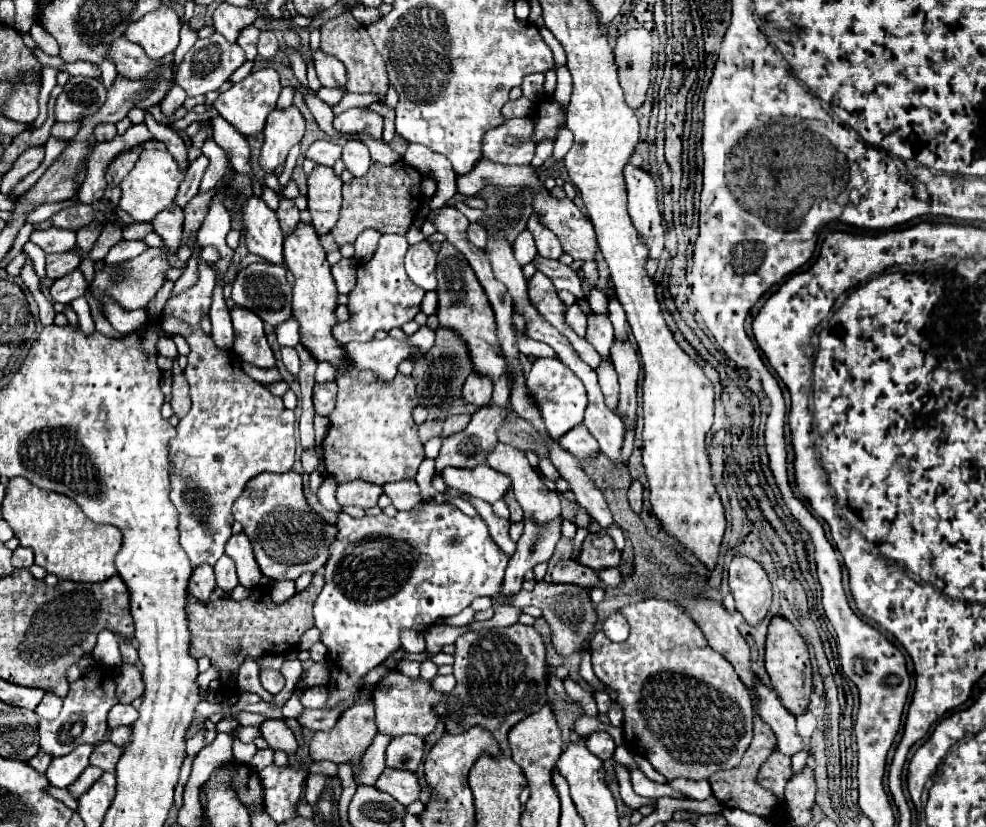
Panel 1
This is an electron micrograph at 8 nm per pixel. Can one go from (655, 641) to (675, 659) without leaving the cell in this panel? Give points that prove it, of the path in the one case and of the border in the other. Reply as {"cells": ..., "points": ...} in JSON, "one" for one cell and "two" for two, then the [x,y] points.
{"cells":"one","points":[[659,656],[670,666]]}

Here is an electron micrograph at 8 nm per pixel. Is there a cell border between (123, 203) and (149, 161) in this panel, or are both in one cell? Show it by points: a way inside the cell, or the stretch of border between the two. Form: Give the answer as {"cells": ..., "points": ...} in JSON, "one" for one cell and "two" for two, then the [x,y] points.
{"cells":"one","points":[[125,203]]}

